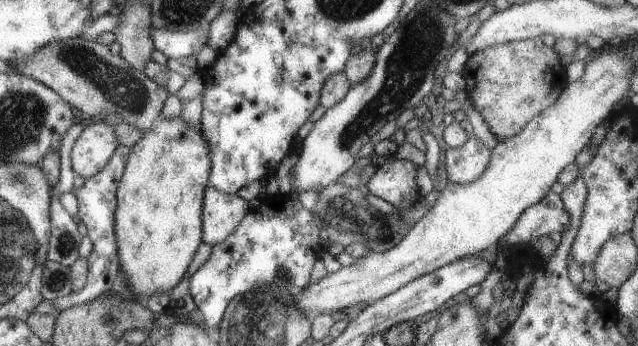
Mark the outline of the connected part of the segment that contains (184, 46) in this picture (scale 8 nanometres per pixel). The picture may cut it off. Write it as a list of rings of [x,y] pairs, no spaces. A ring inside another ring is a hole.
[[[150,26],[149,37],[151,37],[154,49],[161,51],[165,57],[189,57],[206,45],[207,31],[199,27],[193,31],[175,32]]]

